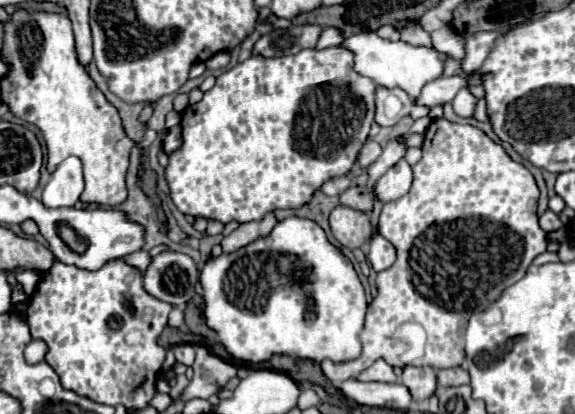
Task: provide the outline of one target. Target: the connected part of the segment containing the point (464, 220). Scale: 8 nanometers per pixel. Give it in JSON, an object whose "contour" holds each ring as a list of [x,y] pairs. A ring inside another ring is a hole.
{"contour":[[[436,118],[432,120],[432,124],[428,126],[426,134],[424,134],[424,146],[422,146],[422,160],[412,166],[414,170],[414,182],[412,182],[412,188],[406,196],[398,198],[396,202],[386,202],[384,208],[382,208],[382,216],[378,220],[378,234],[388,238],[394,248],[396,248],[396,262],[388,268],[388,270],[382,270],[378,272],[378,278],[376,278],[376,284],[378,284],[378,296],[372,300],[372,304],[368,306],[368,314],[366,314],[366,326],[364,326],[364,332],[362,332],[362,344],[364,344],[364,350],[362,350],[362,356],[358,360],[352,360],[352,362],[346,362],[346,364],[332,364],[332,362],[322,362],[322,372],[324,376],[332,382],[332,384],[342,384],[344,380],[350,380],[350,378],[356,378],[356,374],[360,374],[362,370],[366,370],[368,366],[372,366],[378,358],[384,358],[390,366],[406,366],[408,360],[402,360],[404,354],[406,354],[406,342],[404,342],[404,336],[396,336],[398,330],[402,330],[402,326],[406,322],[410,324],[418,324],[422,326],[424,334],[426,334],[426,342],[424,342],[424,350],[420,356],[412,358],[412,364],[414,366],[432,366],[432,368],[456,368],[464,362],[464,330],[468,326],[468,320],[472,314],[476,312],[484,312],[490,304],[494,304],[500,294],[512,286],[514,282],[518,282],[520,278],[526,276],[532,260],[546,252],[546,246],[548,246],[548,236],[546,232],[538,226],[538,216],[536,216],[536,208],[538,208],[538,186],[536,186],[536,180],[534,176],[530,174],[530,170],[526,166],[522,166],[520,162],[514,162],[506,150],[502,148],[502,144],[490,140],[482,130],[470,126],[470,124],[454,124],[446,118]]]}

